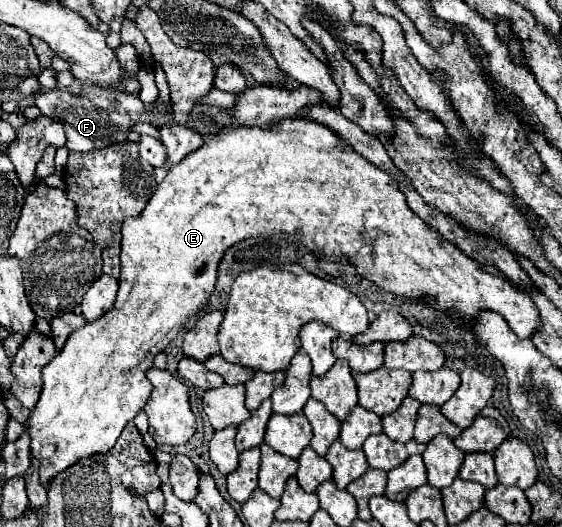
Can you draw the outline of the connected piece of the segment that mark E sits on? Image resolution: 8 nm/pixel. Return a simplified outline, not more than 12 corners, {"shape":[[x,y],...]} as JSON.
{"shape":[[308,119],[228,127],[122,225],[42,369],[40,483],[108,453],[226,249],[296,235],[520,339],[538,307]]}

